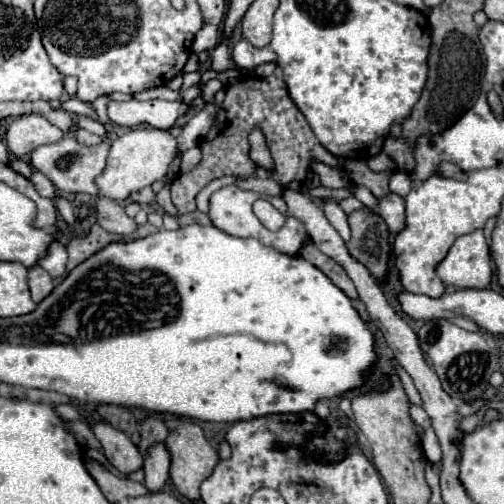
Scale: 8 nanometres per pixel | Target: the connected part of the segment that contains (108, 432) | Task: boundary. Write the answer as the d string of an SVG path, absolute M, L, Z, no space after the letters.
M98 423L92 427L96 439L102 443L106 459L124 475L142 469L144 457L138 447L128 439L126 433L114 429L108 423Z

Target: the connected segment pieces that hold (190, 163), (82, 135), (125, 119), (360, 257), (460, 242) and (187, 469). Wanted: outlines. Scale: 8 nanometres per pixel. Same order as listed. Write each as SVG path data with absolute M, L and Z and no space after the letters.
M188 149L188 151L184 153L184 159L182 159L182 167L180 167L180 171L188 173L192 167L198 165L198 161L200 161L200 151L198 151L198 149Z
M76 129L76 141L82 143L82 145L98 145L98 143L102 143L102 137L88 133L84 129Z
M110 101L108 117L116 125L138 127L138 125L154 125L158 129L170 129L172 123L188 111L184 101Z
M368 207L352 211L348 215L352 239L348 241L350 255L362 263L376 283L382 287L388 279L390 263L390 231L384 219Z
M478 229L470 235L458 237L448 255L436 265L436 275L444 285L458 289L484 289L492 281L490 245Z
M176 419L176 421L170 421L168 423L168 429L170 429L170 435L166 439L166 445L172 453L172 469L170 469L170 479L174 483L174 487L184 495L188 497L190 501L198 501L200 499L200 483L204 479L208 479L216 467L216 463L220 461L218 457L218 451L206 441L204 437L204 431L188 421L188 419Z

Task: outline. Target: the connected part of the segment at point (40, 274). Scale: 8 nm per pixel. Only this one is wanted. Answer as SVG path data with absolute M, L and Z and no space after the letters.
M36 265L36 267L32 267L28 271L28 283L30 283L30 293L32 293L32 301L34 303L40 303L54 289L52 277L40 265Z

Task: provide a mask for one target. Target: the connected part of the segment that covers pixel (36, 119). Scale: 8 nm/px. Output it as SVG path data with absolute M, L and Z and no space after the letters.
M34 113L16 117L6 131L6 143L14 157L24 157L32 149L36 149L36 145L56 143L62 137L64 133L58 127L54 127L42 115L34 115Z

